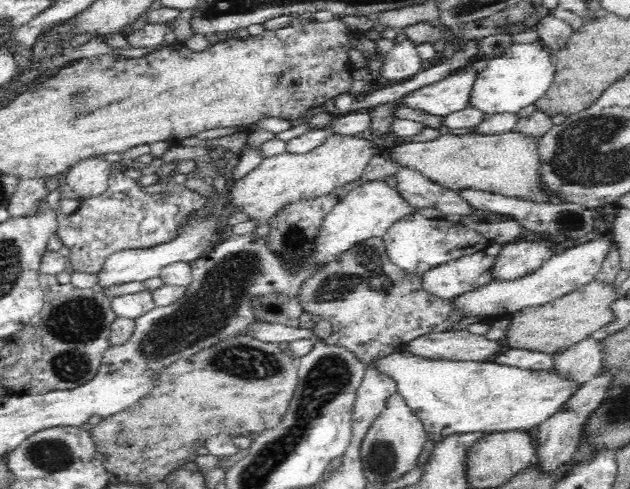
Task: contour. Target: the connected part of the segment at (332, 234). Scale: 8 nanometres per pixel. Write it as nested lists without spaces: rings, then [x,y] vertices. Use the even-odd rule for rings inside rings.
[[[373,175],[364,184],[357,184],[334,208],[328,213],[321,227],[321,236],[316,243],[316,263],[318,267],[331,259],[340,251],[346,250],[354,243],[366,238],[383,237],[386,232],[404,218],[416,216],[420,210],[412,205],[398,187],[390,186],[384,179]]]

